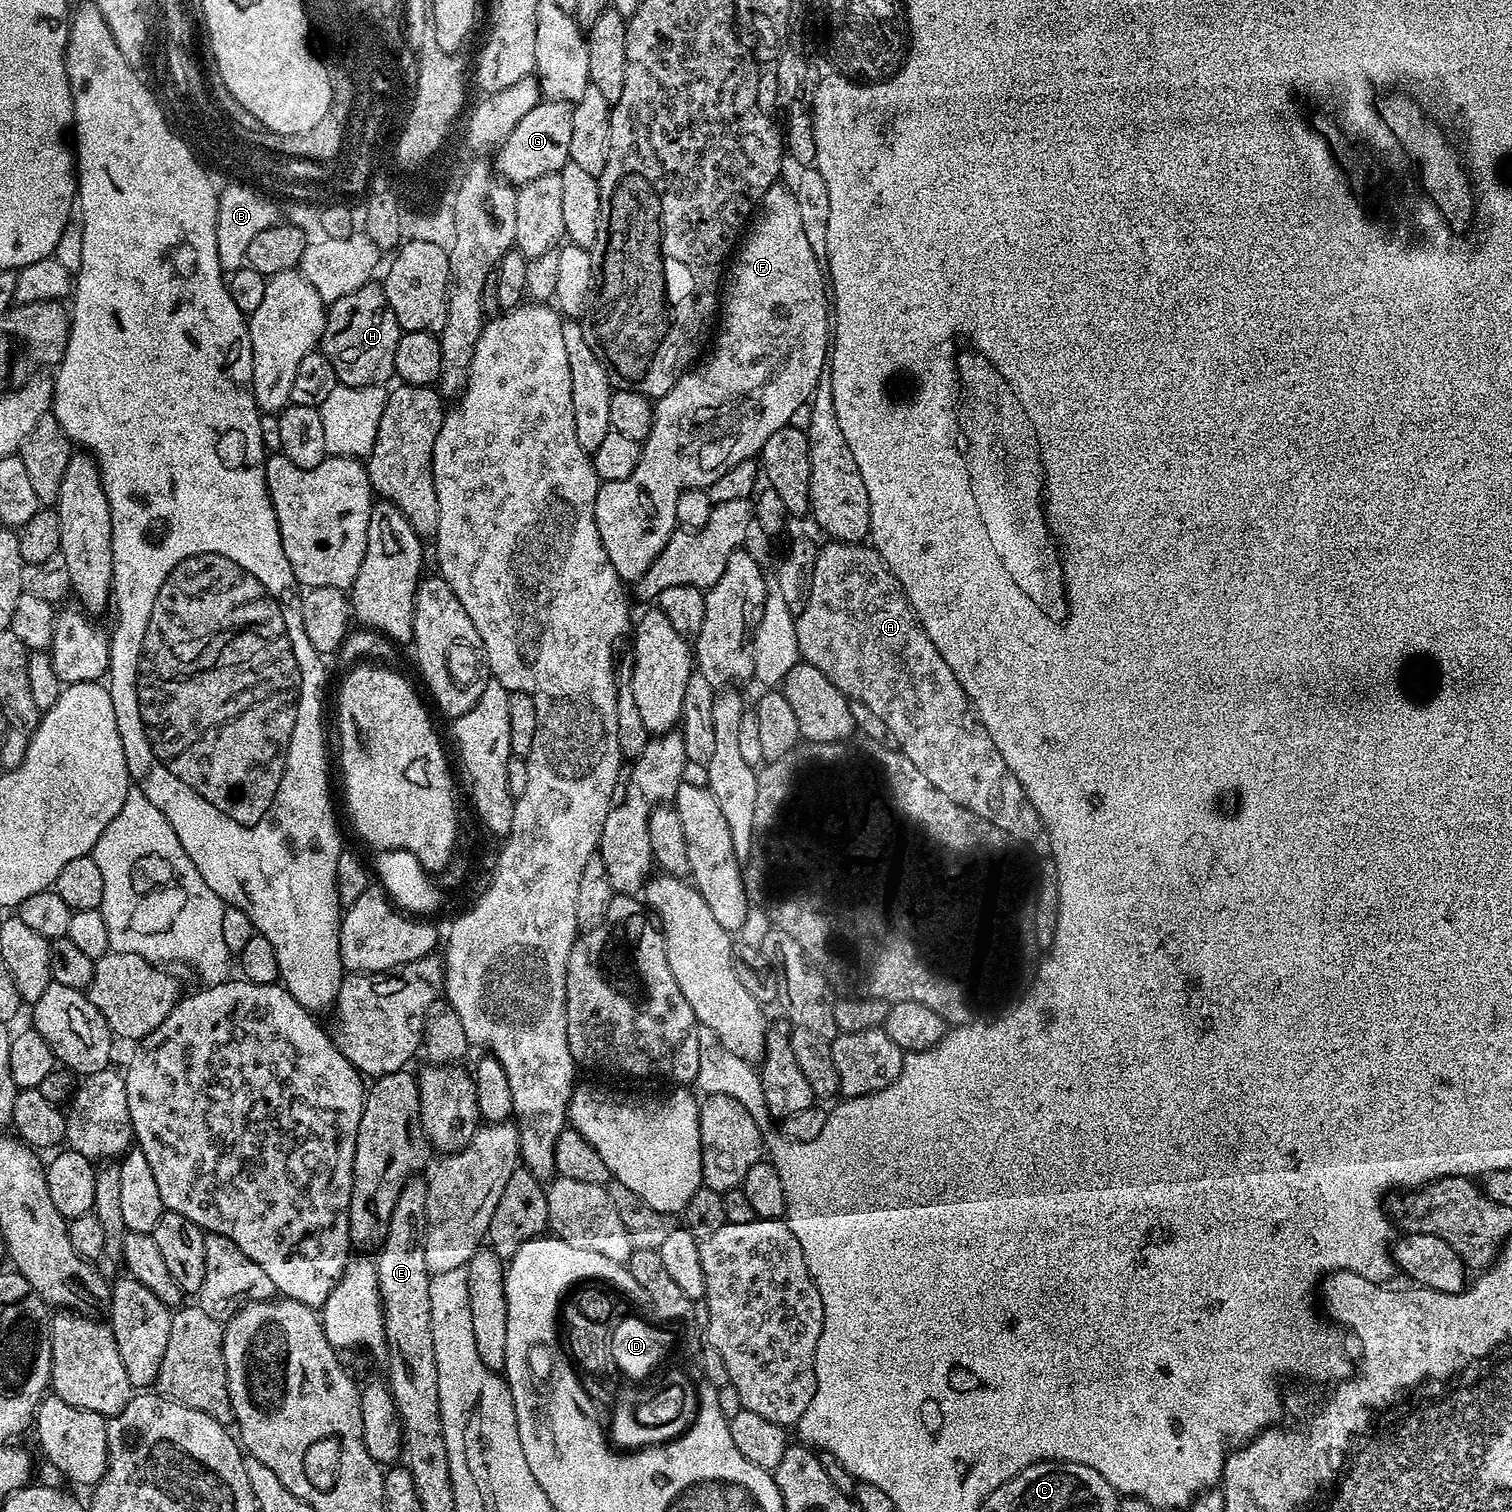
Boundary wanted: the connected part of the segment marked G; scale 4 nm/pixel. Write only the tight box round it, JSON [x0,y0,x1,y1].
[494,99,572,186]

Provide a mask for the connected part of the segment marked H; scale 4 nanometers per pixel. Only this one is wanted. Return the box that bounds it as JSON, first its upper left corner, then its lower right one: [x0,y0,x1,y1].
[319,282,401,388]

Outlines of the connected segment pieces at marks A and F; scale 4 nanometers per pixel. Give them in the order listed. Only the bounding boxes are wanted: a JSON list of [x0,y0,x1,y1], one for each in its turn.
[[796,542,1045,842],[594,182,830,582]]

